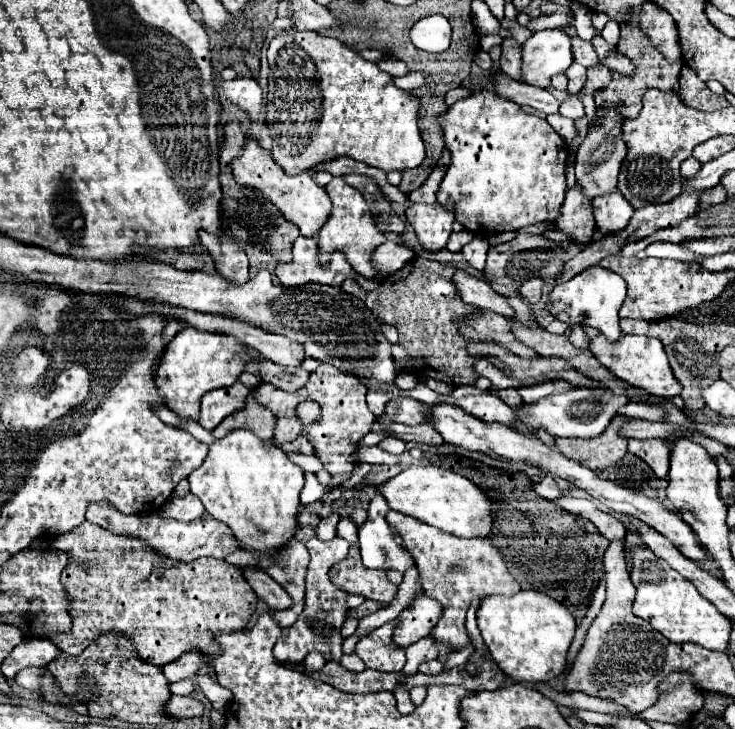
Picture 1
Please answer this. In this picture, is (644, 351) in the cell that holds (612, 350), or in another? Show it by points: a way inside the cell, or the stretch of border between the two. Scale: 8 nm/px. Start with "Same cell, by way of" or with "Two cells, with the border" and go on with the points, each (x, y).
Same cell, by way of (628, 343)

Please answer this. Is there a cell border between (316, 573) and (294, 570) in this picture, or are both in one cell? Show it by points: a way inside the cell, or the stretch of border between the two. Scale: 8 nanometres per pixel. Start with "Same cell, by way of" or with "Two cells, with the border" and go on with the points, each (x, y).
Two cells, with the border (282, 628), (291, 627), (299, 618), (305, 606), (305, 577), (308, 564), (310, 563), (310, 555), (304, 542)

